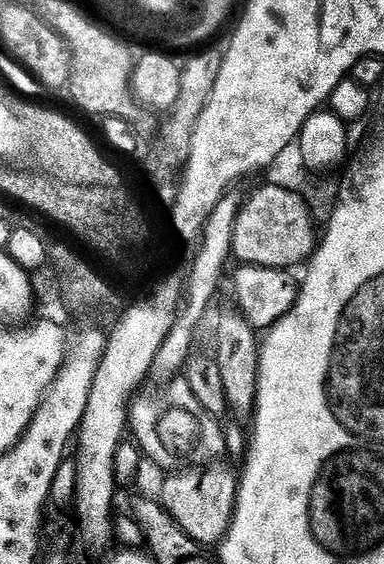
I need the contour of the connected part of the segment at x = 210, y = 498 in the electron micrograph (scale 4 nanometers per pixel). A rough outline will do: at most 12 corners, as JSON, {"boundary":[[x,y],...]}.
{"boundary":[[228,461],[169,474],[160,502],[201,548],[223,543],[236,511]]}

